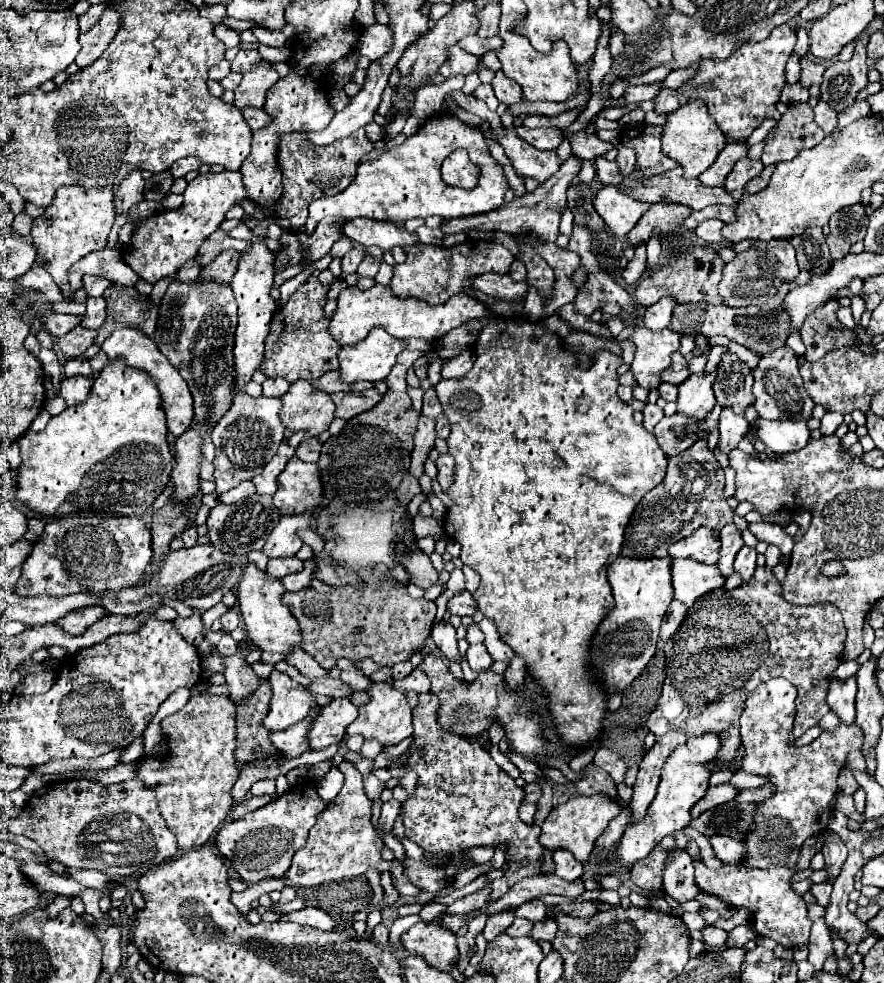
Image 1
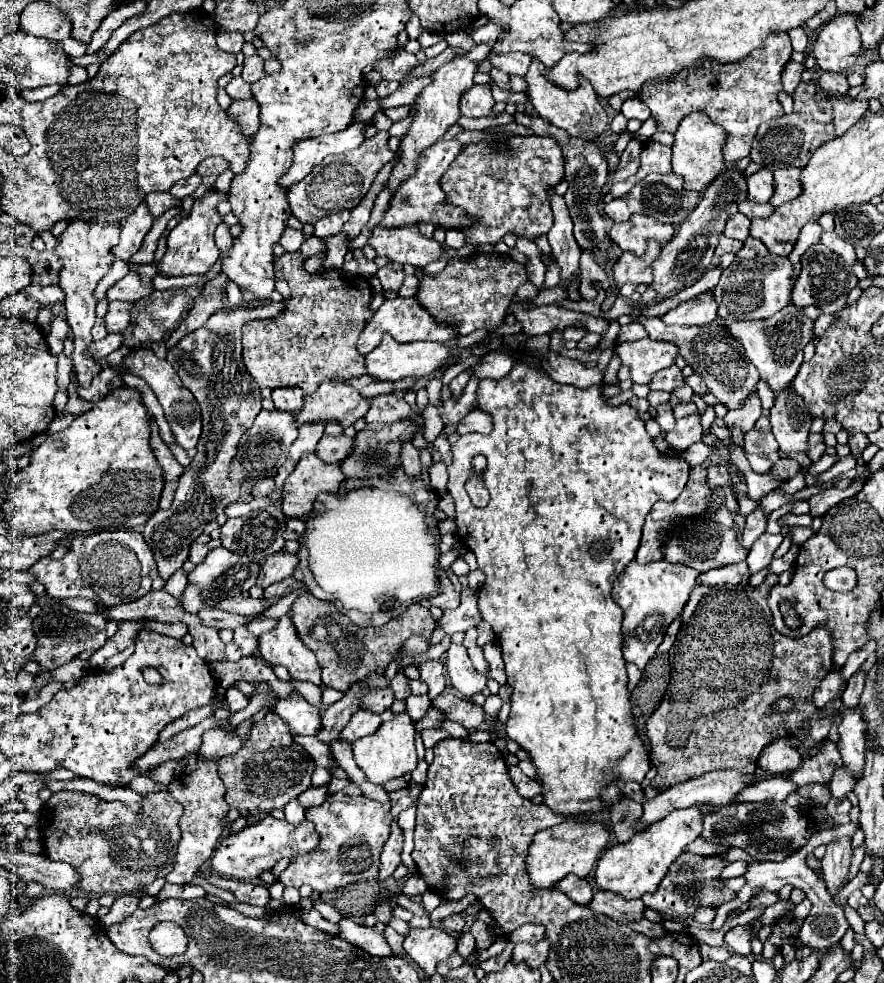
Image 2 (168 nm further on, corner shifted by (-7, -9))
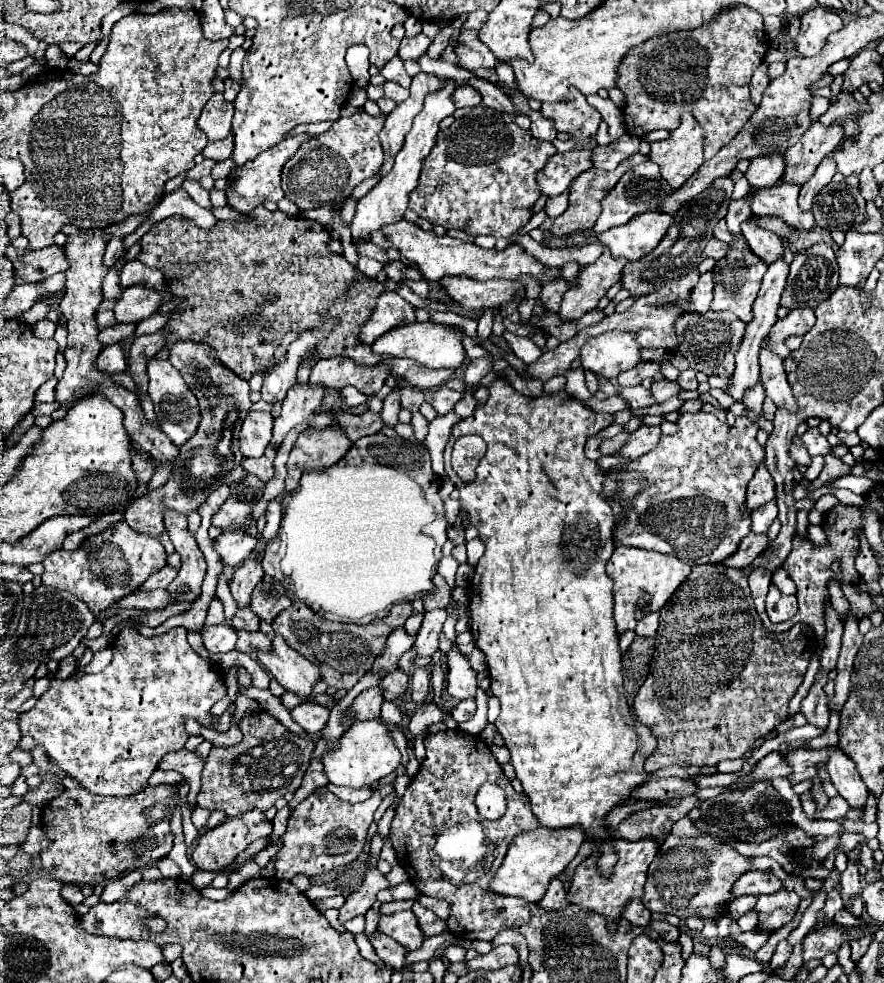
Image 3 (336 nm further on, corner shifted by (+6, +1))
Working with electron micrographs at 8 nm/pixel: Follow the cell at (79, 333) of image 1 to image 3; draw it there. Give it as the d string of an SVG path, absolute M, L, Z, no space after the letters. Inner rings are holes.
M129 323L129 325L113 325L113 327L107 327L99 333L99 341L103 345L111 345L111 343L119 343L127 337L131 337L135 333L135 325Z

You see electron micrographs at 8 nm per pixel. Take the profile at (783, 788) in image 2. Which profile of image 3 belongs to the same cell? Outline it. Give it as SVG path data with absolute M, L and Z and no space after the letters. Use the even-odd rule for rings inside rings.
M825 747L821 751L805 751L805 749L793 749L793 751L789 751L787 753L787 761L795 769L795 773L791 775L789 781L795 785L799 781L817 777L817 771L827 765L829 751L831 751L831 747Z

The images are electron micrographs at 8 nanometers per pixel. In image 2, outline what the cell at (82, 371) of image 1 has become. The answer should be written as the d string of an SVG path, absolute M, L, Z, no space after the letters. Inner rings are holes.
M72 219L68 221L68 229L56 237L58 245L56 245L56 255L62 261L62 269L58 271L58 285L64 289L66 293L66 323L70 325L70 329L74 331L74 351L72 351L72 363L74 363L74 371L78 375L78 383L82 387L88 387L90 381L102 371L102 365L92 359L88 355L88 345L92 343L90 337L90 329L96 321L94 317L94 307L96 307L96 299L94 299L94 287L98 285L98 281L110 271L110 265L114 261L114 253L112 247L116 245L120 237L120 223L100 223L96 219Z

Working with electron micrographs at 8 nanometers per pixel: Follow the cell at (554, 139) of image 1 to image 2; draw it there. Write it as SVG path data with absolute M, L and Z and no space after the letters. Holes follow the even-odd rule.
M488 135L480 143L468 143L468 149L464 149L464 153L460 153L460 157L456 157L456 161L448 167L448 171L440 179L440 185L448 201L462 207L470 215L478 217L476 223L472 223L468 229L462 231L466 235L466 243L482 245L482 243L496 243L510 231L514 231L516 235L526 235L530 239L548 233L552 227L552 211L550 211L550 199L546 191L550 187L556 187L562 175L564 175L564 155L560 145L550 137Z

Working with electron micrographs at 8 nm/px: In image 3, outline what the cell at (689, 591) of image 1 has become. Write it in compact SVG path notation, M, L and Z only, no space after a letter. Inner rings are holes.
M749 533L749 535L741 541L739 551L733 555L733 559L727 559L727 561L723 561L723 563L729 565L729 567L745 569L745 567L751 565L751 561L753 561L757 555L761 555L761 553L767 549L767 543L769 543L767 533L761 533L761 535Z

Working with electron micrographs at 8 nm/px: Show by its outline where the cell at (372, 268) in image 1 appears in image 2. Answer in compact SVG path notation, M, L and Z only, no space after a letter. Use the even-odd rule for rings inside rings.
M388 263L388 265L384 265L384 267L378 269L376 277L380 279L380 283L382 283L382 287L386 291L398 291L406 275L404 275L400 263Z

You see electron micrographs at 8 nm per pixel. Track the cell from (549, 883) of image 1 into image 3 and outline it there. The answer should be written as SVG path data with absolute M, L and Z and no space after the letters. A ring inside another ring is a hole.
M633 899L631 907L627 907L627 911L623 911L623 917L629 923L641 925L641 927L647 927L651 923L651 911L647 911L647 907L643 905L641 899Z

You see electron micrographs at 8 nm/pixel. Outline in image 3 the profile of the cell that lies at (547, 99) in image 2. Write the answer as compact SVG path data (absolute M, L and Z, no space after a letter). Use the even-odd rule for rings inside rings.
M573 89L575 101L573 103L543 103L541 113L555 121L557 131L567 133L573 141L589 139L597 133L601 123L601 115L587 103L579 91Z

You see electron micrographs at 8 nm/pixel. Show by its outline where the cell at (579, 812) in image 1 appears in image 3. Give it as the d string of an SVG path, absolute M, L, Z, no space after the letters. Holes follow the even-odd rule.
M547 827L527 831L527 835L521 835L511 843L505 861L491 879L489 885L491 893L521 897L527 903L539 903L547 891L549 881L565 871L565 867L573 861L583 841L585 841L583 831L579 831L577 827L571 827L571 831L551 831Z

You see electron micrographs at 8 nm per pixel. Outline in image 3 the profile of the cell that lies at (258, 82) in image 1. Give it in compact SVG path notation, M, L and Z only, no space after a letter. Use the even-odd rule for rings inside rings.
M215 93L201 117L197 119L197 127L207 135L209 141L225 139L231 133L231 119L233 119L233 103L227 103L221 93Z

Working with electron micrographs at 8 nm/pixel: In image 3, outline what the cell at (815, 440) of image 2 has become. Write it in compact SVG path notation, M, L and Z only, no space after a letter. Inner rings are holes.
M807 429L805 435L801 437L809 455L815 457L815 455L829 455L833 453L833 447L827 443L827 439L819 433L819 429Z

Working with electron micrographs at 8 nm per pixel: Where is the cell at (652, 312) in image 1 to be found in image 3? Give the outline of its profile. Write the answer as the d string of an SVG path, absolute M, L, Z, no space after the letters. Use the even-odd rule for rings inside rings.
M713 271L701 275L697 287L691 291L689 311L697 311L697 313L705 313L705 311L709 311L709 309L711 309L711 301L713 301L713 287L715 287Z

